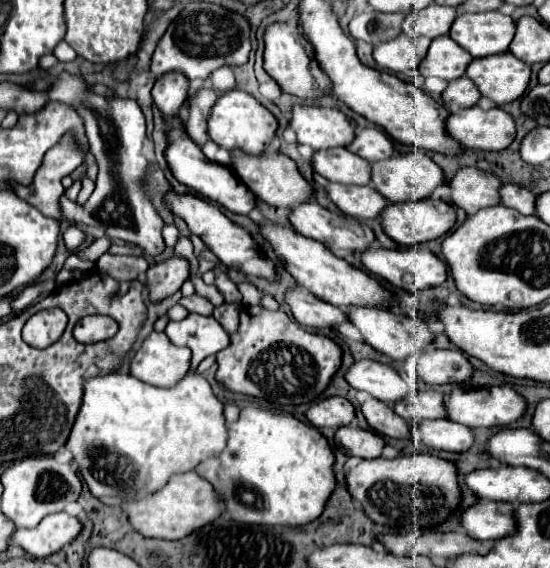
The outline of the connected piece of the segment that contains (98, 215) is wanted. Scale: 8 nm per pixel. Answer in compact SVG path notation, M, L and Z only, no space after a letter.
M59 73L55 83L47 89L49 101L59 101L77 111L77 115L83 119L87 139L89 139L89 151L95 155L99 165L99 177L95 191L87 199L85 205L75 205L73 201L61 197L61 209L63 215L73 223L83 223L91 227L101 227L105 235L111 239L125 239L127 243L135 243L143 249L143 255L155 257L163 253L165 241L161 235L163 219L153 209L151 201L145 197L143 191L143 177L147 169L147 159L141 155L141 143L145 139L145 117L139 109L139 105L131 99L113 97L111 101L107 97L95 95L89 91L87 81L81 75L73 73Z

